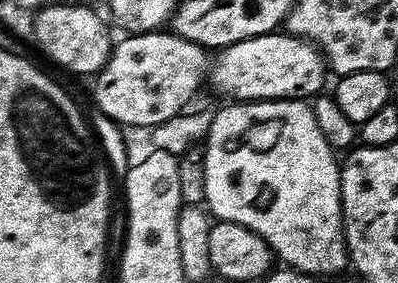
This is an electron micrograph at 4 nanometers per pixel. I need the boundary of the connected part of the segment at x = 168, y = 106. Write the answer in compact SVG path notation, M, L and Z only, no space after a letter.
M167 29L140 31L126 37L112 46L106 65L94 76L95 107L124 128L150 129L180 114L195 90L202 83L204 86L209 75L209 51Z

